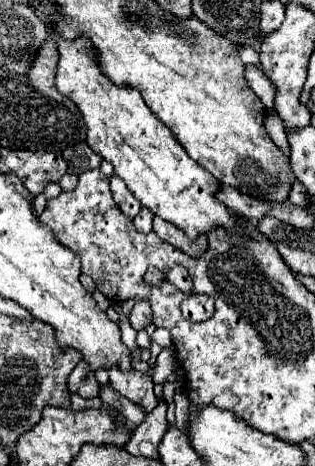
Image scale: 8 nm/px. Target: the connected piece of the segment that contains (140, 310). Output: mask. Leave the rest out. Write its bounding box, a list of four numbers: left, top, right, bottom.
[129,300,153,330]

